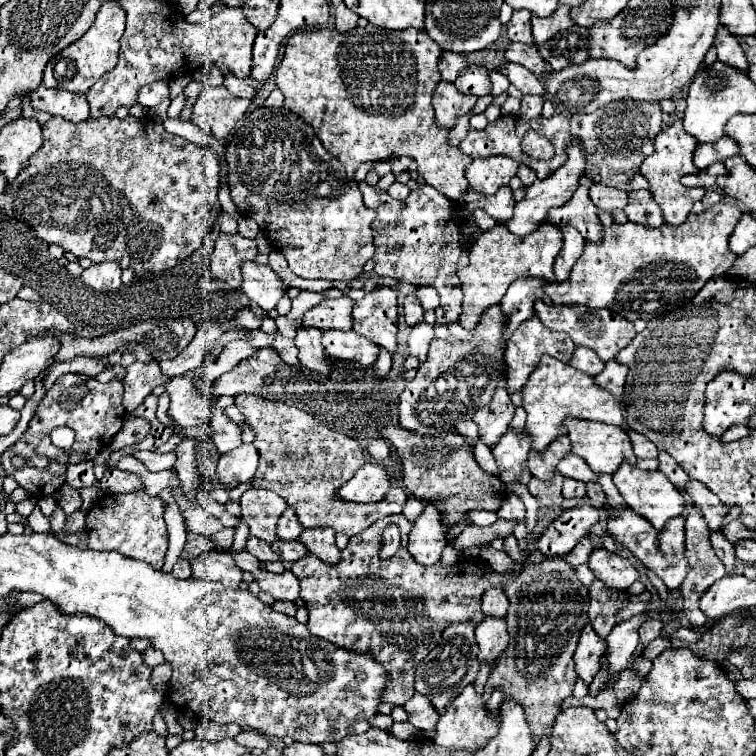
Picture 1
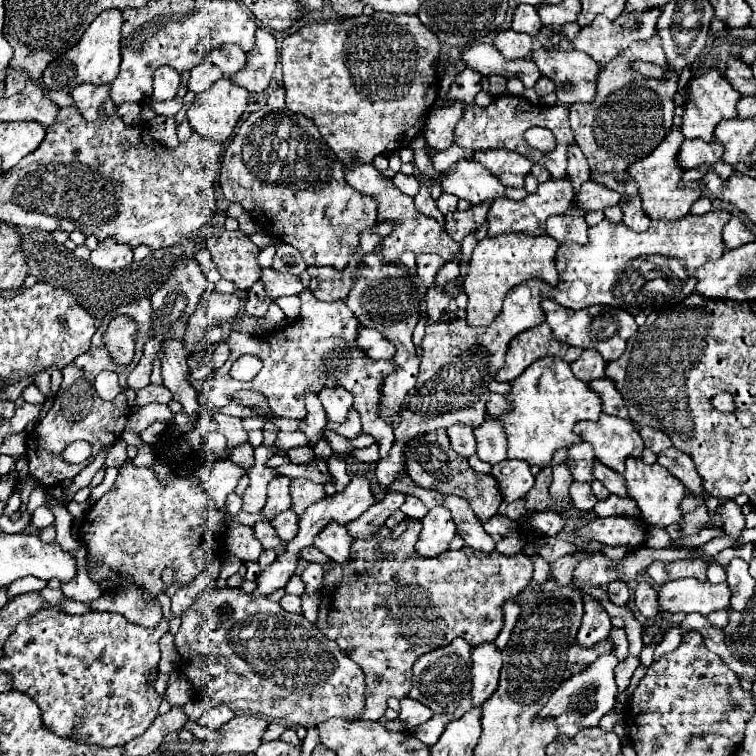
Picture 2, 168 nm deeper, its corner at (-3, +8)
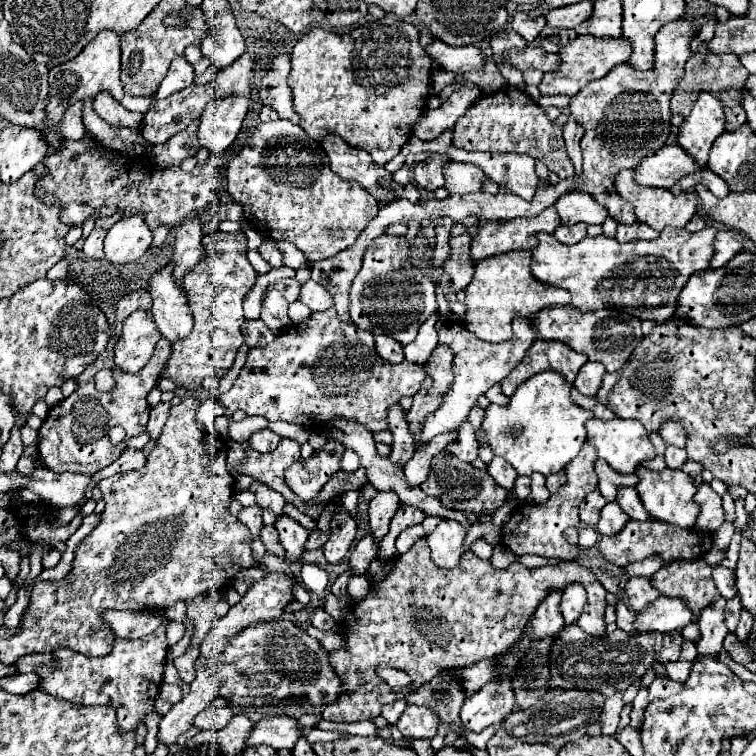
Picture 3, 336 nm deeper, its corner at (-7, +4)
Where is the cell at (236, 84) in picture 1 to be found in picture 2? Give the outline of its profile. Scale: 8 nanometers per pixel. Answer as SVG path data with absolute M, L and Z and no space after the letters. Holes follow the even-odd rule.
M228 44L222 48L214 48L214 52L210 52L206 58L214 62L224 76L236 74L246 64L246 54L238 46L228 46Z

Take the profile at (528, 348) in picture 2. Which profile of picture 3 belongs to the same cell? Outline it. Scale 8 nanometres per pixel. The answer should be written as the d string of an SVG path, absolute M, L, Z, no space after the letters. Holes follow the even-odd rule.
M536 340L530 346L526 358L514 366L510 376L506 380L502 380L500 386L502 386L502 392L510 398L524 380L528 380L530 376L544 372L544 370L556 370L562 376L566 376L568 382L574 382L580 366L584 366L584 362L588 362L588 356L574 352L566 344L558 344L552 340Z

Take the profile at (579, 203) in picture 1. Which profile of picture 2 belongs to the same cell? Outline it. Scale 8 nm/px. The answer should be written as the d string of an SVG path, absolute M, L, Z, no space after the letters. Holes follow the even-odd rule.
M572 142L568 146L568 168L566 168L566 174L568 174L568 178L570 178L570 182L572 182L576 192L590 178L590 170L588 170L586 158L584 158L582 150L576 146L576 142Z

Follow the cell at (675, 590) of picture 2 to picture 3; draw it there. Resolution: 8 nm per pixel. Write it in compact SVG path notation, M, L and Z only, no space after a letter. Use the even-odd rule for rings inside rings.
M658 596L650 608L644 608L634 622L636 632L672 632L688 626L694 620L694 610L682 598Z

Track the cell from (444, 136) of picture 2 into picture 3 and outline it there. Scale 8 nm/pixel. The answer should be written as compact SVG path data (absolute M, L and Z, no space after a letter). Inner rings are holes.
M434 152L430 154L428 160L418 162L418 166L414 168L414 178L418 182L420 188L426 188L430 192L438 190L444 186L444 168L452 162L452 158L448 158L442 152Z

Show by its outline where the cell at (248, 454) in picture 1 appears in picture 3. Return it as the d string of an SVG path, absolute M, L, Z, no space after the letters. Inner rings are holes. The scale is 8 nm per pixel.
M260 430L260 432L256 432L256 434L252 434L248 438L248 444L258 452L270 452L270 450L274 450L278 446L278 440L280 438L274 436L272 430Z

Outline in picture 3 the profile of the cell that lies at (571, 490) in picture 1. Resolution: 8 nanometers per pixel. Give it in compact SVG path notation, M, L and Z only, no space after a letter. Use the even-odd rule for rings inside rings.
M598 490L586 494L584 500L582 500L582 504L580 504L580 520L582 520L582 524L596 526L596 522L598 522L598 518L600 518L600 510L602 510L602 506L604 506L606 502L608 502L608 500L606 500Z

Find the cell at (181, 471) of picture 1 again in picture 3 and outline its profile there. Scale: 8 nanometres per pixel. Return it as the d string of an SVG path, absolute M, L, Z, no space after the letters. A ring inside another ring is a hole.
M172 264L158 270L150 280L152 294L152 316L160 330L160 334L174 346L184 340L192 332L192 312L188 308L186 298L178 288L174 288L174 280L170 276Z

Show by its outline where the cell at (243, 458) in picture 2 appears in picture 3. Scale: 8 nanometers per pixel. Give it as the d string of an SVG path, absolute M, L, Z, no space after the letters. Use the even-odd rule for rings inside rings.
M254 480L252 486L250 486L250 490L256 494L256 502L258 502L260 508L270 508L270 510L272 510L274 514L278 514L278 516L284 514L284 512L282 512L282 506L284 506L282 494L274 492L272 488L268 488L268 486L266 486L264 482L260 482L260 480Z

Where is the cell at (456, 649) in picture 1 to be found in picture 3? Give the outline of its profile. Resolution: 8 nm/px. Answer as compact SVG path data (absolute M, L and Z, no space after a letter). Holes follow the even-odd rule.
M432 678L430 682L422 684L408 696L408 704L422 704L430 708L438 720L440 728L438 734L432 738L432 748L438 752L444 746L444 738L448 730L462 732L460 722L460 708L466 700L466 692L462 692L460 678Z

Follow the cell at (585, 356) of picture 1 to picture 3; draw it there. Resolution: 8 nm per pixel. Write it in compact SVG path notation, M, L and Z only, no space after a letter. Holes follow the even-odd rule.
M586 362L576 380L574 380L574 388L580 392L580 394L586 394L586 396L596 396L598 388L600 388L600 380L604 376L604 366L600 362Z

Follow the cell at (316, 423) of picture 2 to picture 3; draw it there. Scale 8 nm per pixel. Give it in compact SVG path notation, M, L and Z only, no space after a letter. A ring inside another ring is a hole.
M348 490L340 498L342 498L342 506L354 516L356 514L356 504L358 504L358 494L354 490Z

